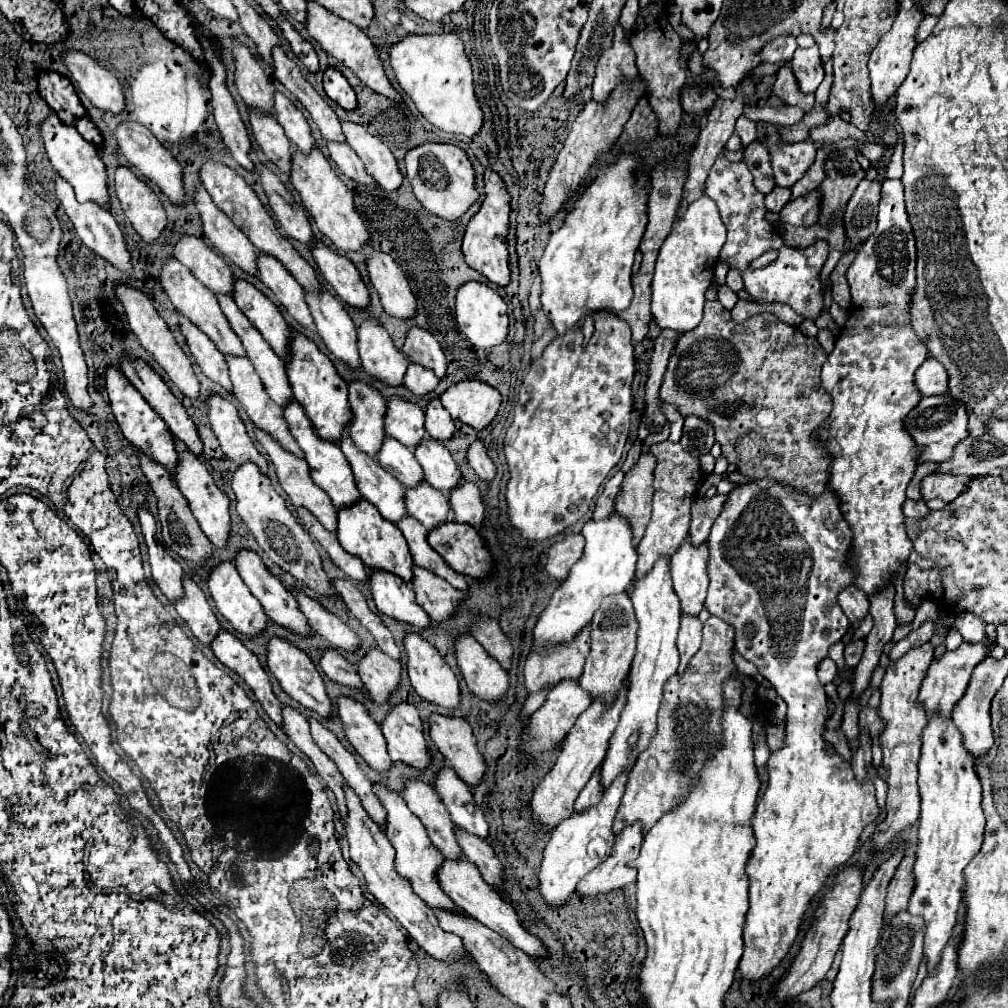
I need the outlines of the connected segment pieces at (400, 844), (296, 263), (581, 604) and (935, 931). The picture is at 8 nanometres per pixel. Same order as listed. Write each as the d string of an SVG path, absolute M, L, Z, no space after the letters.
M374 784L374 792L378 792L378 796L382 796L382 806L388 812L388 840L392 842L394 850L396 850L396 868L398 872L402 872L402 876L406 876L412 882L412 888L418 896L422 896L422 900L434 908L434 910L442 910L442 912L454 912L454 914L466 914L462 908L458 908L450 896L446 896L446 892L440 888L438 884L438 870L442 868L444 856L442 852L430 842L428 832L424 828L424 824L408 810L406 802L390 792L386 786Z
M206 160L202 164L202 170L200 170L200 178L202 178L202 184L206 188L206 192L212 196L214 204L238 226L244 230L244 234L250 238L250 242L254 244L254 248L258 248L260 252L268 254L268 256L274 256L276 260L282 262L282 266L298 280L298 284L304 288L304 290L310 290L310 292L320 292L322 286L316 278L316 272L312 270L312 266L294 250L294 246L278 232L272 216L266 212L266 208L262 206L262 202L258 200L258 196L254 194L254 190L244 182L242 176L238 176L234 170L218 164L218 162L212 162L212 160Z
M618 512L610 514L604 520L590 520L582 528L582 536L586 538L584 556L572 566L568 578L562 582L562 586L554 592L550 598L550 604L542 612L542 616L536 622L534 628L534 650L542 650L548 644L562 644L574 640L574 636L590 624L594 612L598 610L598 604L602 598L618 592L626 592L632 584L638 552L632 544L632 532L626 518L622 518Z
M932 716L922 730L922 754L920 754L920 798L922 798L922 812L920 812L920 830L918 830L918 850L916 850L916 888L910 898L908 910L922 916L926 922L926 944L924 954L928 956L928 968L930 972L940 962L942 946L946 946L946 940L950 938L950 932L954 930L954 922L958 918L960 902L962 902L962 888L964 888L964 868L968 862L978 854L978 848L982 846L982 832L984 832L984 814L980 808L982 802L982 784L978 780L978 774L974 770L974 756L964 748L962 734L952 722L952 718L944 716Z

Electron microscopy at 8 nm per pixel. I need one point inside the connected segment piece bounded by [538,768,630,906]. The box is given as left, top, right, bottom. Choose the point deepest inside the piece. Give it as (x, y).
(578, 843)

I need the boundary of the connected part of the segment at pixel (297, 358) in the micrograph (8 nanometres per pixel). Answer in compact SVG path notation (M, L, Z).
M292 330L292 336L294 336L294 352L290 360L286 362L286 372L290 378L292 390L294 390L294 398L304 408L316 434L322 440L338 444L342 440L342 434L350 428L350 422L354 418L352 408L348 404L348 386L336 374L336 368L332 366L330 358L322 354L312 340L298 334L296 330Z

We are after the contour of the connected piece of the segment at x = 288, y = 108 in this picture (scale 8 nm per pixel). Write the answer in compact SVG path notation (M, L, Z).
M276 92L276 120L280 122L280 126L284 128L288 140L302 152L302 154L310 154L318 144L312 138L308 120L304 118L304 114L280 92Z

